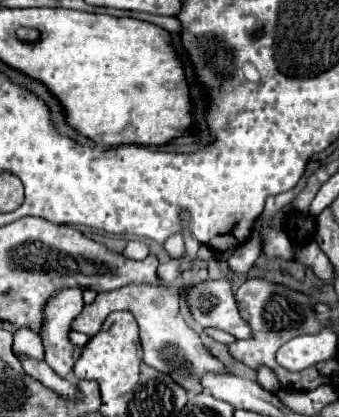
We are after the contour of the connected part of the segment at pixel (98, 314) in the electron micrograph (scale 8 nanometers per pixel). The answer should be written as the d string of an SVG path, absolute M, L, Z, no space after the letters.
M130 284L118 290L100 292L92 304L86 304L84 310L76 316L72 322L72 330L94 336L106 316L116 310L130 310L138 322L140 328L140 342L144 348L144 362L148 366L154 366L156 370L162 370L170 374L180 386L184 386L188 392L202 392L202 386L198 386L198 374L206 374L206 370L226 370L200 342L200 336L188 328L184 318L180 316L180 296L178 286L144 286L144 284Z

